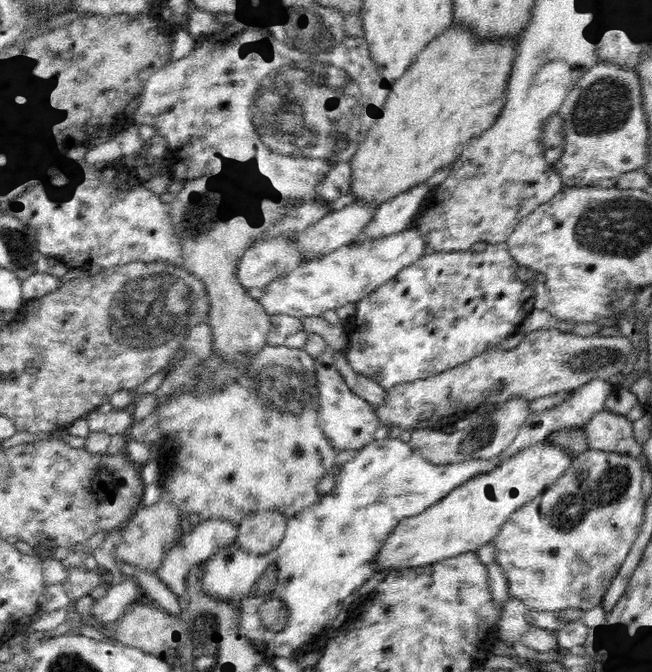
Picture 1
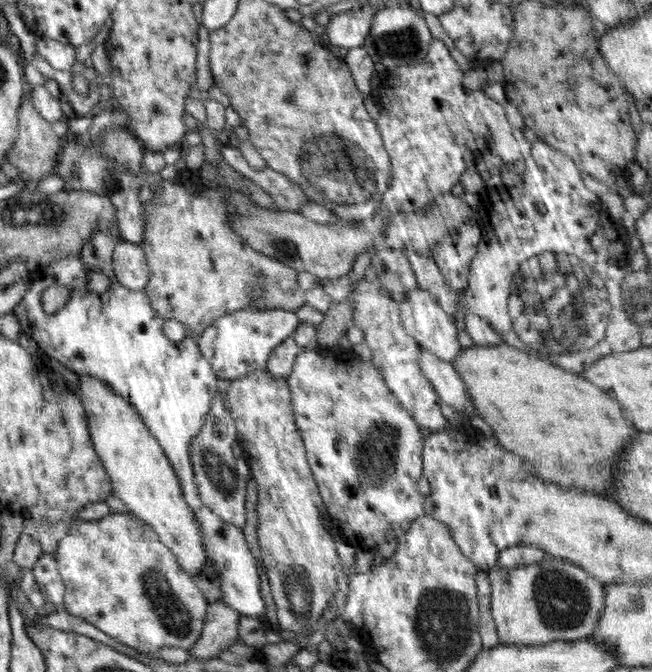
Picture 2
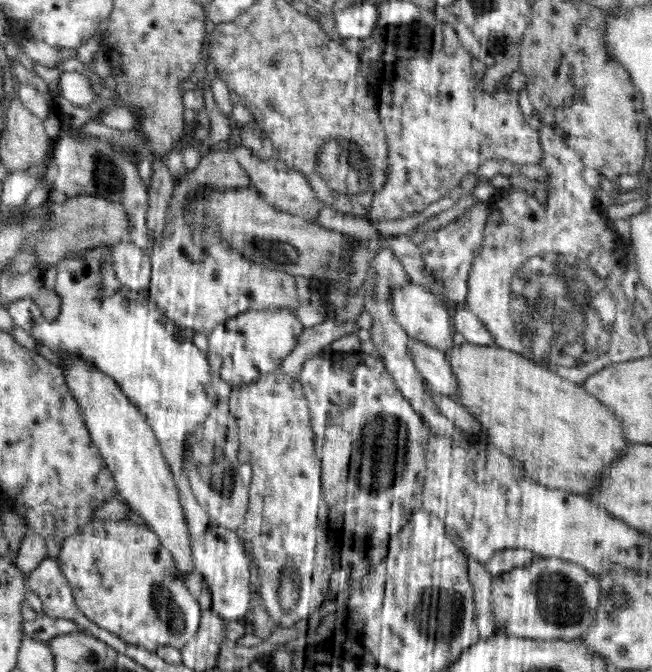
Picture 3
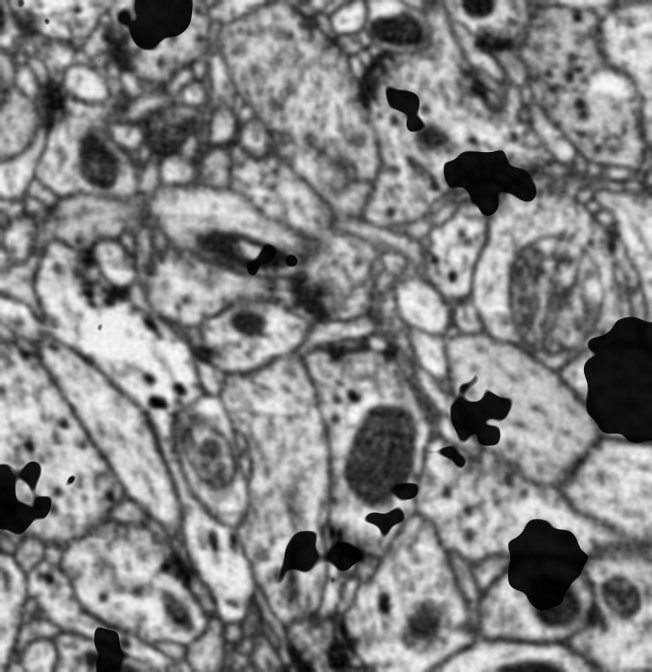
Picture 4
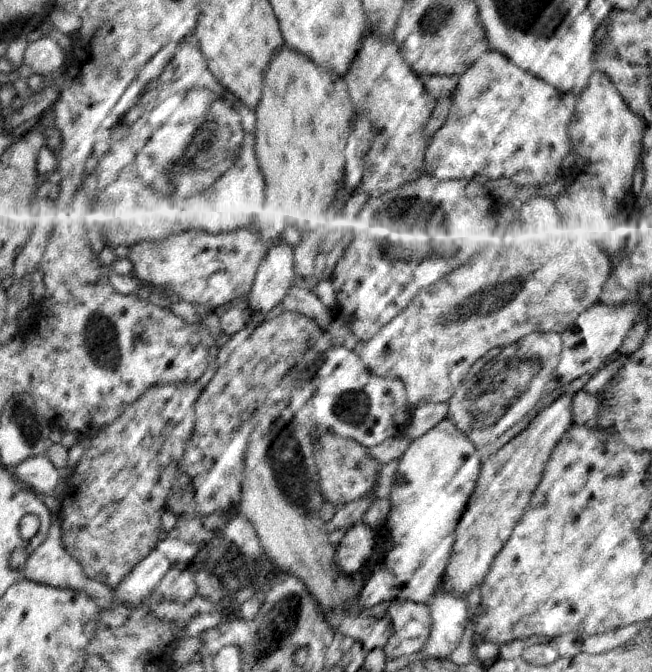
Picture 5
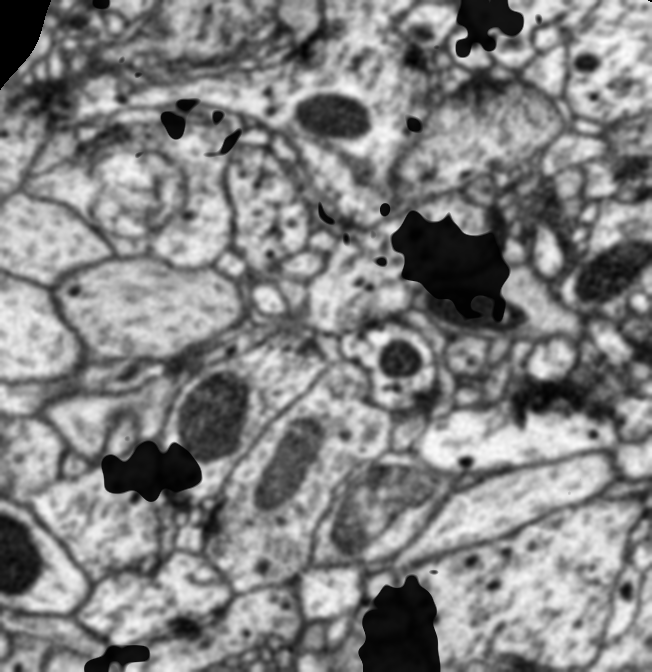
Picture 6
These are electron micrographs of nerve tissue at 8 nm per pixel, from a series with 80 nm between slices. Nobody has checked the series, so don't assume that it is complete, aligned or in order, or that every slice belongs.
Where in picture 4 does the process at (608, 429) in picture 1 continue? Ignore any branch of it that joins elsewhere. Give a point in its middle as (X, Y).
(207, 656)

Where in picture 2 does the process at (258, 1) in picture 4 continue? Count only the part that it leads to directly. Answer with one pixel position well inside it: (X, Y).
(216, 12)

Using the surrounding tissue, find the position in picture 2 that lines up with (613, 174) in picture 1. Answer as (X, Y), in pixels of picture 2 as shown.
(494, 621)

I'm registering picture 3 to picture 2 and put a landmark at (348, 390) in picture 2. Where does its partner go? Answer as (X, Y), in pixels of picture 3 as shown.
(353, 390)

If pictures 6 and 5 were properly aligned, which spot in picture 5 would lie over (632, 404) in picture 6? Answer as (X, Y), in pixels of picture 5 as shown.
(388, 628)

